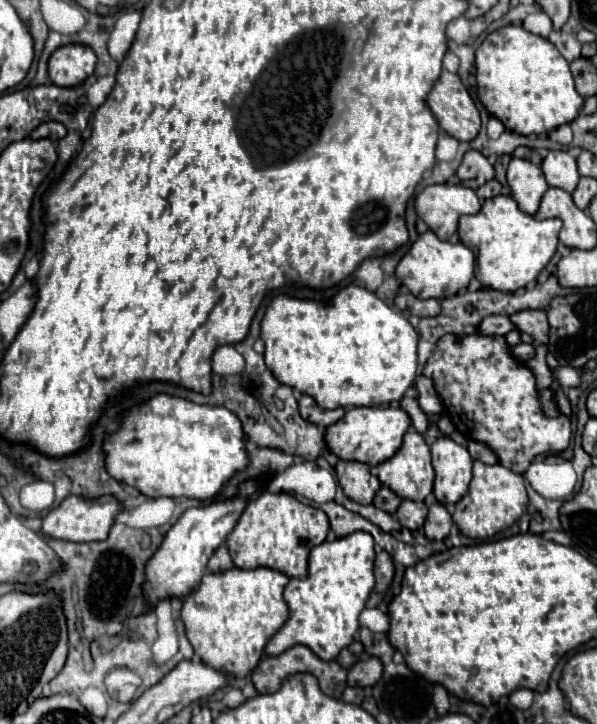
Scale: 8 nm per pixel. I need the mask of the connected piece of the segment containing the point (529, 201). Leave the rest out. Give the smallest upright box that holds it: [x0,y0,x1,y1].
[507,158,549,214]

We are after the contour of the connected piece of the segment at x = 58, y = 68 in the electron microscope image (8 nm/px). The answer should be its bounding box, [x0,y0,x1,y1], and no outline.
[49,44,97,86]

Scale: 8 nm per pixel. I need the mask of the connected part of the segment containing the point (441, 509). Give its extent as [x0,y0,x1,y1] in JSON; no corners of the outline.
[425,502,453,540]

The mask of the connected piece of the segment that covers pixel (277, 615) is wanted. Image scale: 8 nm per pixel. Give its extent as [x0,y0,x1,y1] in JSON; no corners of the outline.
[181,568,289,678]

